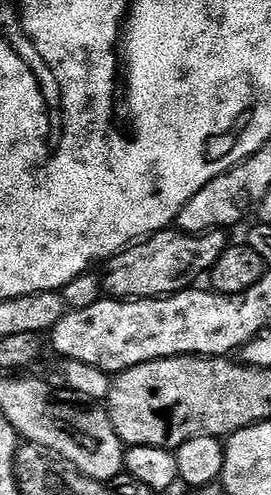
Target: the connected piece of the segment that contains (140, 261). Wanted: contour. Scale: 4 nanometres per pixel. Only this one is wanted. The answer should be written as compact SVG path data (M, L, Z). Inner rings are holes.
M166 230L134 243L120 254L104 261L105 272L100 273L101 290L106 297L115 300L126 298L160 298L190 287L192 276L208 273L209 267L222 256L227 247L226 233L218 230L201 236L189 236L185 232Z

